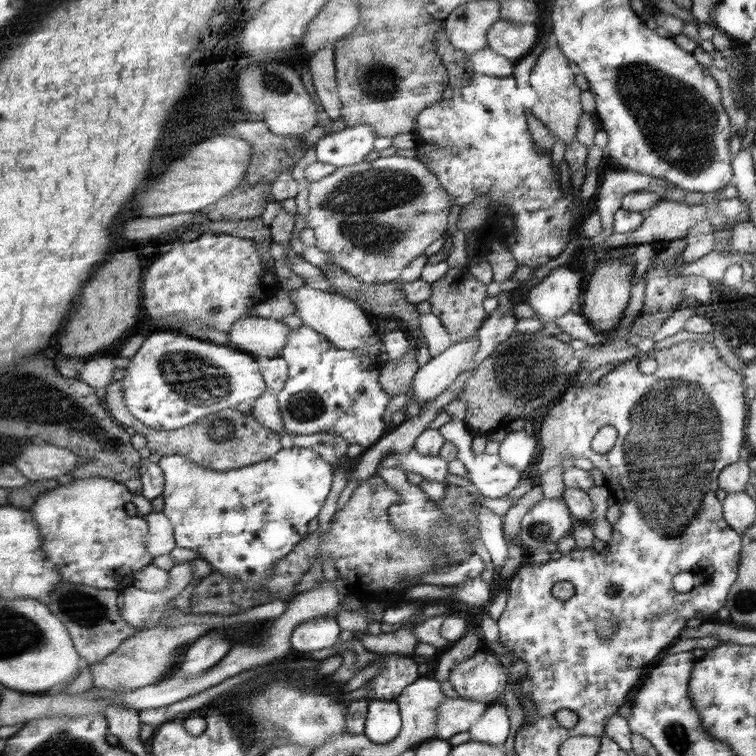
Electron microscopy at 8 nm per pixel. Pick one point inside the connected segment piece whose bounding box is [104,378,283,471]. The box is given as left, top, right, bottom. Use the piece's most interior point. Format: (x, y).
(228, 439)

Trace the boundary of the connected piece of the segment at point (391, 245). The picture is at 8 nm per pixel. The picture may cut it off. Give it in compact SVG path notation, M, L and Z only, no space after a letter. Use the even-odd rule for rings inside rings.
M382 156L373 162L335 169L331 176L311 183L310 210L304 220L315 232L316 247L333 256L332 264L366 284L395 283L402 268L446 234L452 201L449 192L422 161L404 156Z

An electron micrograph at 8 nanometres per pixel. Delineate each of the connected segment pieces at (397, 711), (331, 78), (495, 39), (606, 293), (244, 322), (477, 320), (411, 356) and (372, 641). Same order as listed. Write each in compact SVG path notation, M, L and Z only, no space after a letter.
M372 700L368 703L364 734L371 744L390 743L401 734L403 723L400 706L395 700Z
M334 47L317 50L308 63L320 104L332 121L340 119L342 103L338 96Z
M501 18L487 34L488 48L510 60L518 61L532 52L540 33L537 23L518 24Z
M608 257L595 269L596 271L590 278L590 282L586 284L586 292L584 292L579 312L592 325L594 330L606 333L606 330L612 330L620 322L620 318L622 318L622 314L624 314L624 310L628 306L630 286L632 286L630 282L632 282L636 267L634 264L621 262L619 258Z
M249 316L237 320L226 334L229 336L230 347L255 358L276 358L287 346L291 329L282 321Z
M466 263L449 266L448 272L431 284L432 294L428 299L432 306L431 313L440 318L453 343L463 341L467 336L476 333L488 315L482 306L482 302L487 297L487 285L478 282L468 272L469 265Z
M411 340L409 351L400 360L389 361L382 366L380 374L381 387L389 393L391 399L403 390L410 389L413 376L420 368L416 360L417 348L417 342Z
M417 623L406 624L396 632L391 634L374 635L370 632L361 640L364 648L370 652L377 653L380 656L384 655L413 655L418 638L414 636L414 627Z

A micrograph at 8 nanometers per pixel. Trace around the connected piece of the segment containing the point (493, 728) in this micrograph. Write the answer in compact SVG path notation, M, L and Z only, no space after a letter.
M490 705L486 712L468 730L472 741L504 745L510 736L510 716L506 705Z

